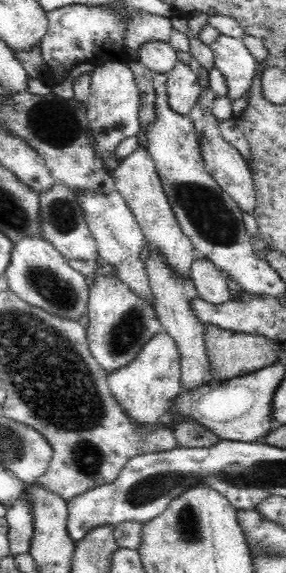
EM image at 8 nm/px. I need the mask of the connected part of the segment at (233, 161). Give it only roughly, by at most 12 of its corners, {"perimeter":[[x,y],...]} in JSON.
{"perimeter":[[198,60],[190,69],[202,86],[189,113],[203,160],[218,185],[250,216],[253,173],[220,133],[216,94]]}

